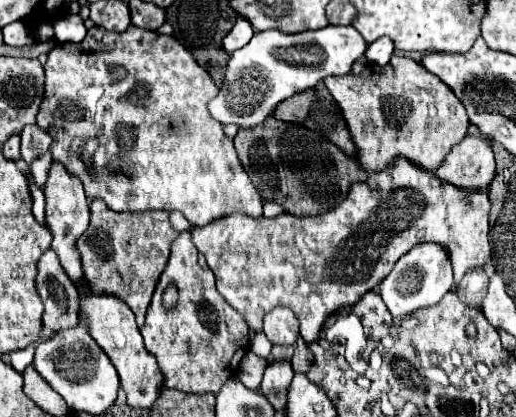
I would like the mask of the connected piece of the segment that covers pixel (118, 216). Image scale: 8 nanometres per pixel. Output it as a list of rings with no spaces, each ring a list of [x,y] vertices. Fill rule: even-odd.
[[[102,200],[90,204],[90,226],[78,238],[76,248],[82,258],[86,278],[94,292],[110,292],[124,300],[136,316],[136,324],[144,324],[146,308],[170,256],[170,244],[178,232],[168,220],[168,212],[110,212]]]

